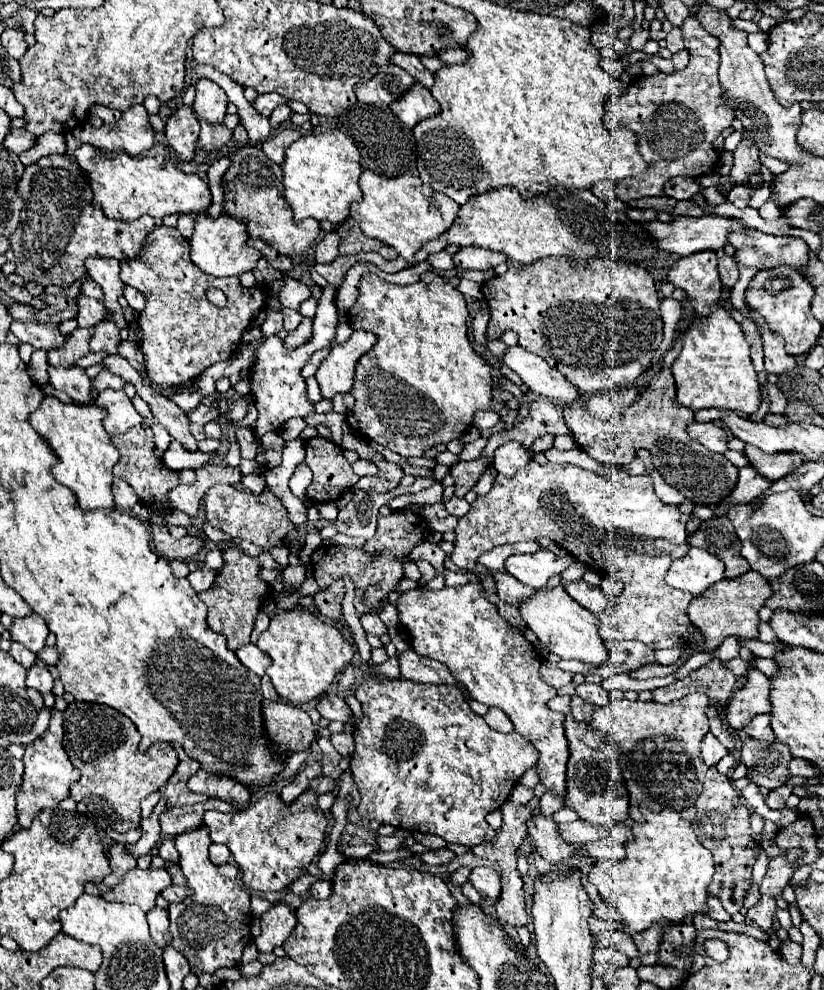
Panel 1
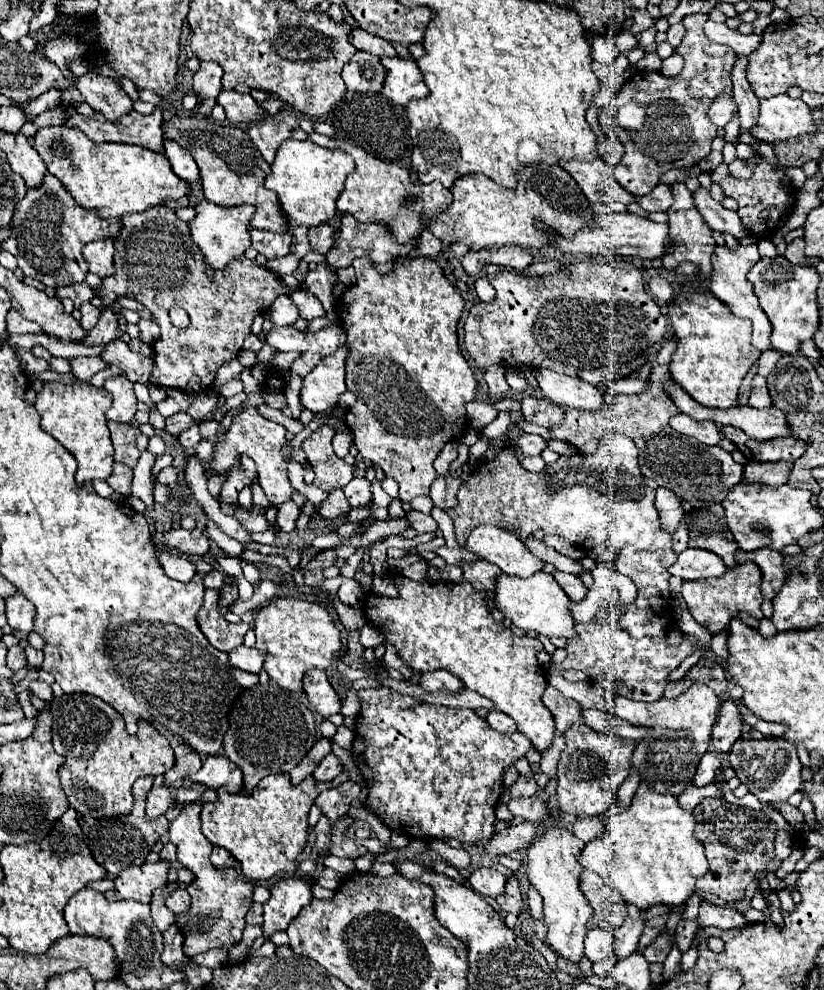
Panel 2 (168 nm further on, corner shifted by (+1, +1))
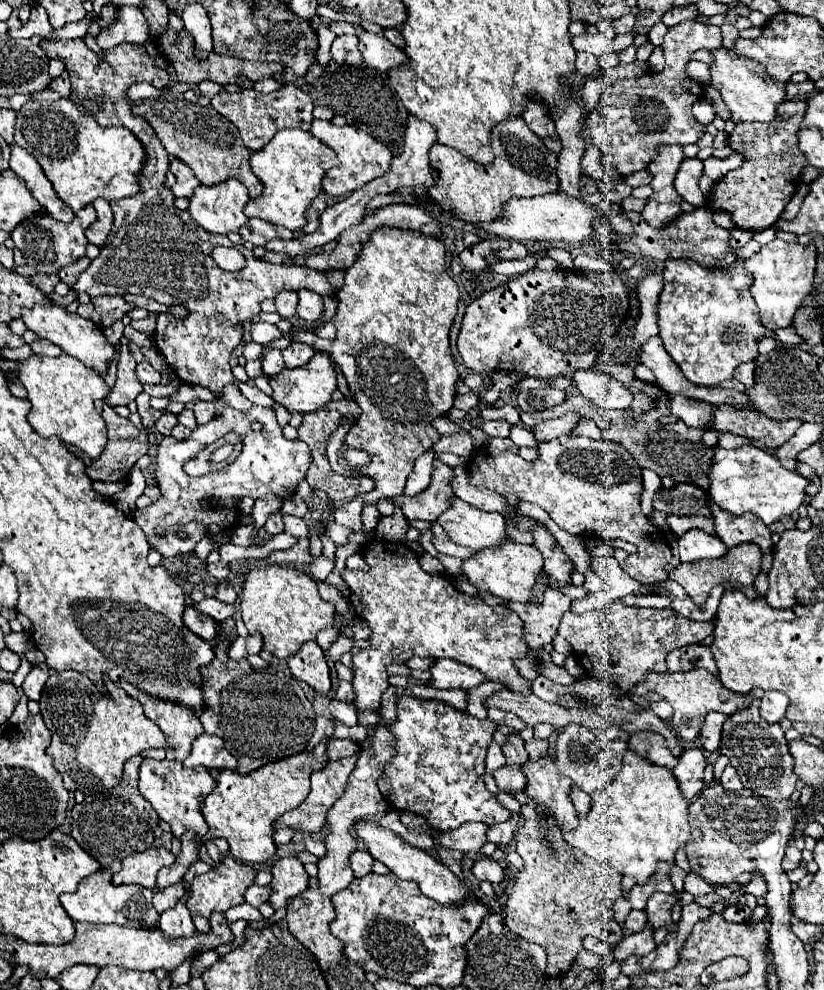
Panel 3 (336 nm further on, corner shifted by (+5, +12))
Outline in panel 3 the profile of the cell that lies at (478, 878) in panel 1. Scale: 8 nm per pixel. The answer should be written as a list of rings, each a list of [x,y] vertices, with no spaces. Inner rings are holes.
[[[478,858],[474,862],[472,872],[474,872],[474,876],[478,880],[488,880],[490,884],[500,884],[504,880],[502,866],[496,860],[492,860],[492,858]]]

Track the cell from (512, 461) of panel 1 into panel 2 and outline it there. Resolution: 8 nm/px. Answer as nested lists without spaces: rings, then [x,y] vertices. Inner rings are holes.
[[[528,433],[518,435],[512,445],[512,451],[516,451],[516,455],[524,455],[524,457],[540,455],[544,449],[546,449],[546,441],[538,435],[528,435]]]

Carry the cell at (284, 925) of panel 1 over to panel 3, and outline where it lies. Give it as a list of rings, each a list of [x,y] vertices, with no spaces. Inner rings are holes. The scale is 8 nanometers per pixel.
[[[288,856],[278,860],[272,866],[272,896],[270,902],[274,908],[284,908],[286,900],[292,896],[298,896],[308,888],[308,874],[304,870],[304,864],[296,856]]]

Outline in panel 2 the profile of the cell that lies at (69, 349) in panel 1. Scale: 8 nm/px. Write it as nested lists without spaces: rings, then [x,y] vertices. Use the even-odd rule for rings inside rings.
[[[102,309],[102,315],[92,331],[86,333],[86,339],[78,341],[82,345],[106,345],[118,337],[118,321],[112,309]]]

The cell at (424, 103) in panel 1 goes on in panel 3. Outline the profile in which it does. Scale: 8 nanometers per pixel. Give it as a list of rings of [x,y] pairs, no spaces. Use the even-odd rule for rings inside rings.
[[[370,32],[358,34],[358,48],[362,52],[364,62],[380,72],[388,72],[392,66],[398,66],[404,60],[408,60],[400,48],[390,44],[380,34],[370,34]]]

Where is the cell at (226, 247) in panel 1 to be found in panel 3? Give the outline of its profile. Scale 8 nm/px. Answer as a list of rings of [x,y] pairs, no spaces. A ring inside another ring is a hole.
[[[234,178],[204,186],[200,184],[190,198],[188,212],[190,216],[210,234],[228,234],[238,232],[246,224],[246,214],[242,212],[250,200],[248,190]]]

